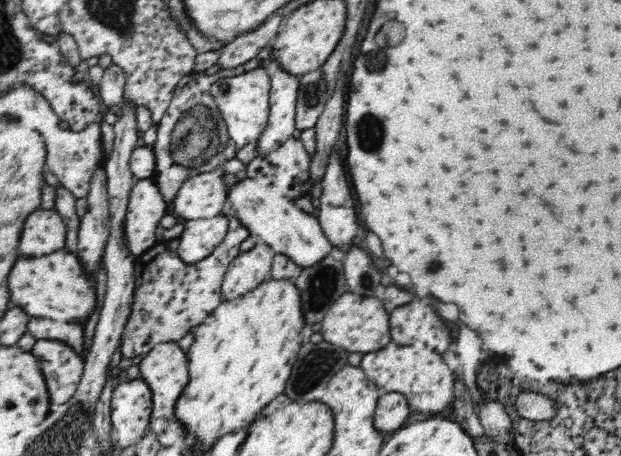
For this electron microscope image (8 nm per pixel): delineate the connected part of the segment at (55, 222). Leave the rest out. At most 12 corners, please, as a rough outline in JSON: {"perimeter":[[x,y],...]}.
{"perimeter":[[55,210],[26,218],[18,252],[65,248],[66,224]]}

